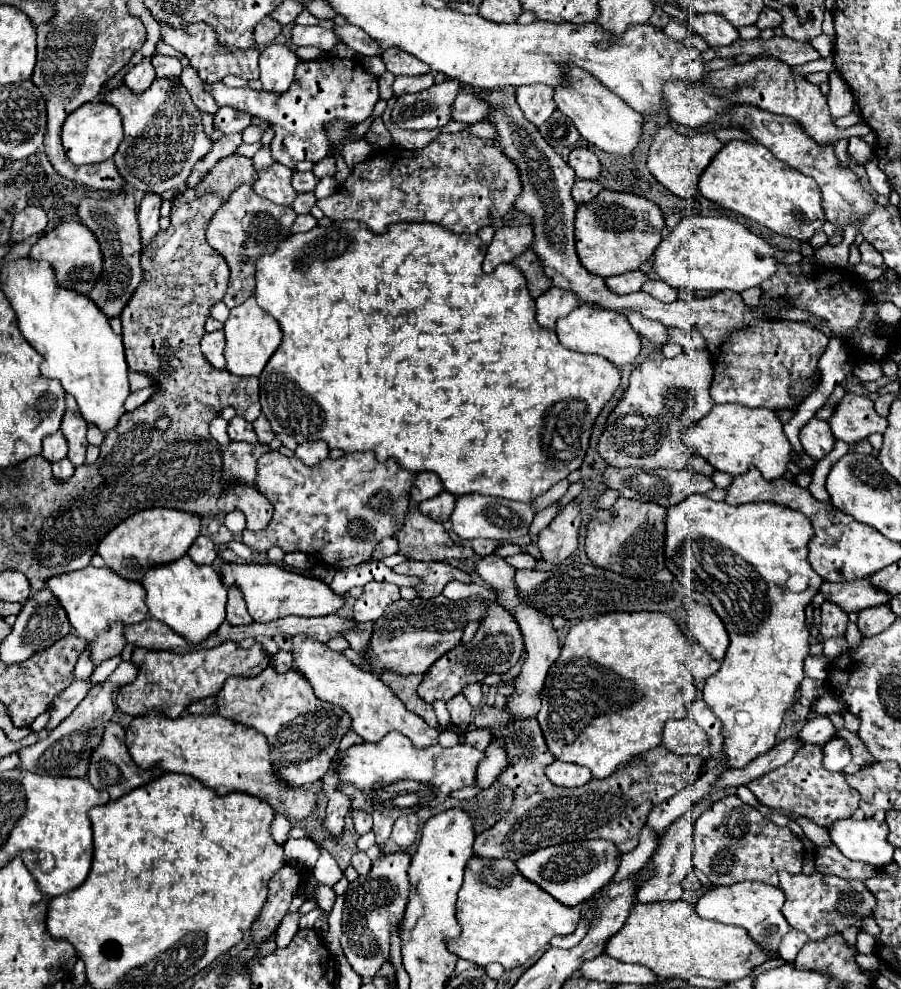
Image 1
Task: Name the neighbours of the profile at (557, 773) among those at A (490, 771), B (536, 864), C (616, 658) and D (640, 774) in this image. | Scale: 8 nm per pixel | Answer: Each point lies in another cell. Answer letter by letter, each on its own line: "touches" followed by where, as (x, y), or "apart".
A: apart
B: apart
C: touches (576, 764)
D: touches (557, 784)

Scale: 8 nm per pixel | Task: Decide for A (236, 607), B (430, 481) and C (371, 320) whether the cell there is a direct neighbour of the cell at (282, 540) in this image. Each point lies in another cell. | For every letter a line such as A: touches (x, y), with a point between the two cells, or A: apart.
A: apart
B: touches (410, 488)
C: touches (385, 460)

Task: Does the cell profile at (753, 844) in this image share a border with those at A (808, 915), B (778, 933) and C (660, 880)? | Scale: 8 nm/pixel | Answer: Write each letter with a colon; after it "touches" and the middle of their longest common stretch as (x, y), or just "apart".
A: touches (785, 871)
B: touches (749, 880)
C: touches (694, 844)

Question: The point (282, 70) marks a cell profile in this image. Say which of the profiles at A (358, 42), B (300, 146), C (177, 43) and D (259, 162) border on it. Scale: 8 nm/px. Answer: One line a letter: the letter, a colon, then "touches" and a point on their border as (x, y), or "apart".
A: apart
B: touches (288, 87)
C: touches (258, 66)
D: apart

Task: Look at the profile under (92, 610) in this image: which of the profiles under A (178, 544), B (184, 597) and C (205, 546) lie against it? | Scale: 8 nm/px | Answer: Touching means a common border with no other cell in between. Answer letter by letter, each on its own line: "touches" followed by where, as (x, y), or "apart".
A: touches (120, 575)
B: touches (144, 598)
C: apart

